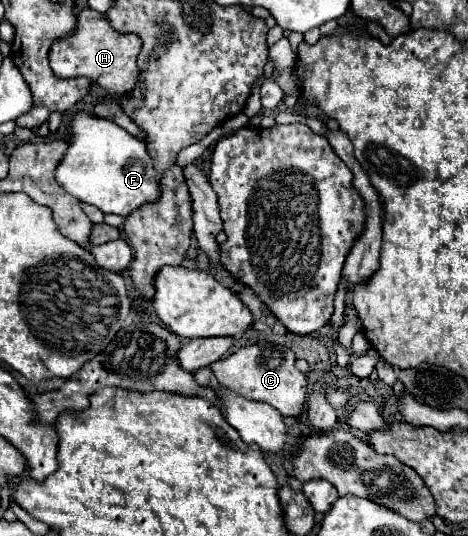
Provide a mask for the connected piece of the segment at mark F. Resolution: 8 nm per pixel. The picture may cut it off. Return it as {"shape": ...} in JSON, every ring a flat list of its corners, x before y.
{"shape":[[86,112,76,114,68,130,72,144,56,170,56,178,68,194,96,206,104,214,118,214,124,218,140,206,160,198,160,174,142,140,136,140,110,120,100,120]]}

